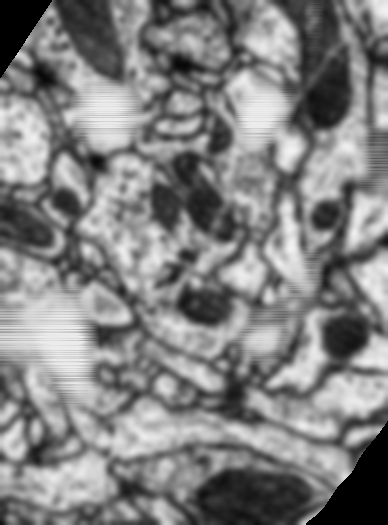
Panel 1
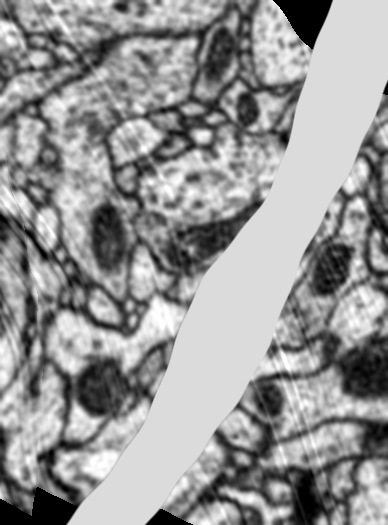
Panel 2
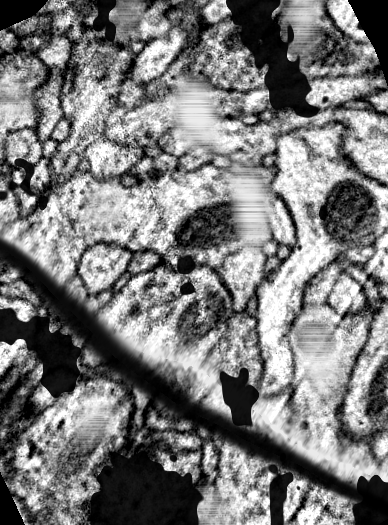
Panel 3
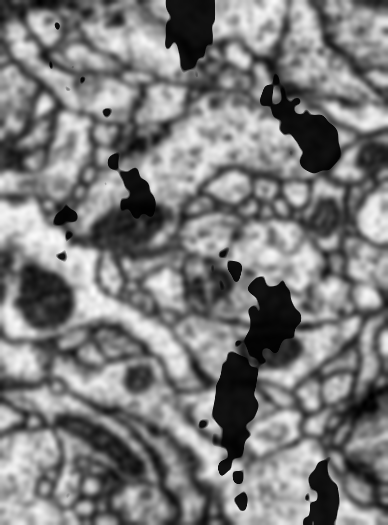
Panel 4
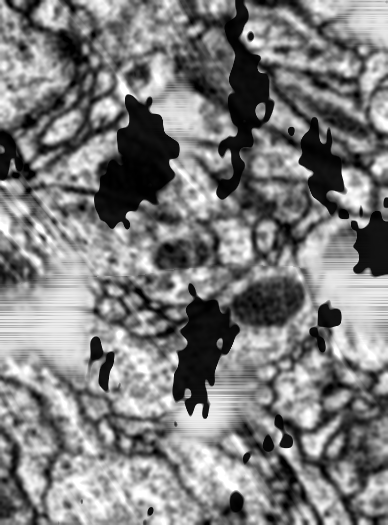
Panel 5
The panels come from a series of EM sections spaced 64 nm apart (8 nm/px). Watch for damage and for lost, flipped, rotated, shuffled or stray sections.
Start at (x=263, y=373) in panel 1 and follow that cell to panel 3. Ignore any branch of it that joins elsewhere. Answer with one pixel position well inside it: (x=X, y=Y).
(x=265, y=173)

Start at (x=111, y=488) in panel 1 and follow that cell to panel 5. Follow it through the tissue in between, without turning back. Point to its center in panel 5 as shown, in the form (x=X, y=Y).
(x=303, y=517)

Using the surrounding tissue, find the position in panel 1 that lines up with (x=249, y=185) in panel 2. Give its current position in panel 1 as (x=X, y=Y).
(x=139, y=217)

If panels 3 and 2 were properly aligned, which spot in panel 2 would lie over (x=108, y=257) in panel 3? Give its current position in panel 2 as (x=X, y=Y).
(x=128, y=145)

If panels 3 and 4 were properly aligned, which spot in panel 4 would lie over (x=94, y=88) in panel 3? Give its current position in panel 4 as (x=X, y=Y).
(x=139, y=42)

